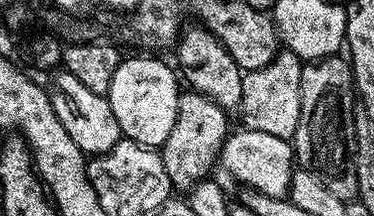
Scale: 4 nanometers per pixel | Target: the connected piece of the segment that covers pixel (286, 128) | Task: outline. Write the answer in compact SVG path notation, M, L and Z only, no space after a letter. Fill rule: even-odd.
M286 51L275 54L265 67L248 69L241 83L241 103L238 112L243 113L242 124L253 131L265 131L268 135L294 138L301 111L301 71L304 62L297 55Z

